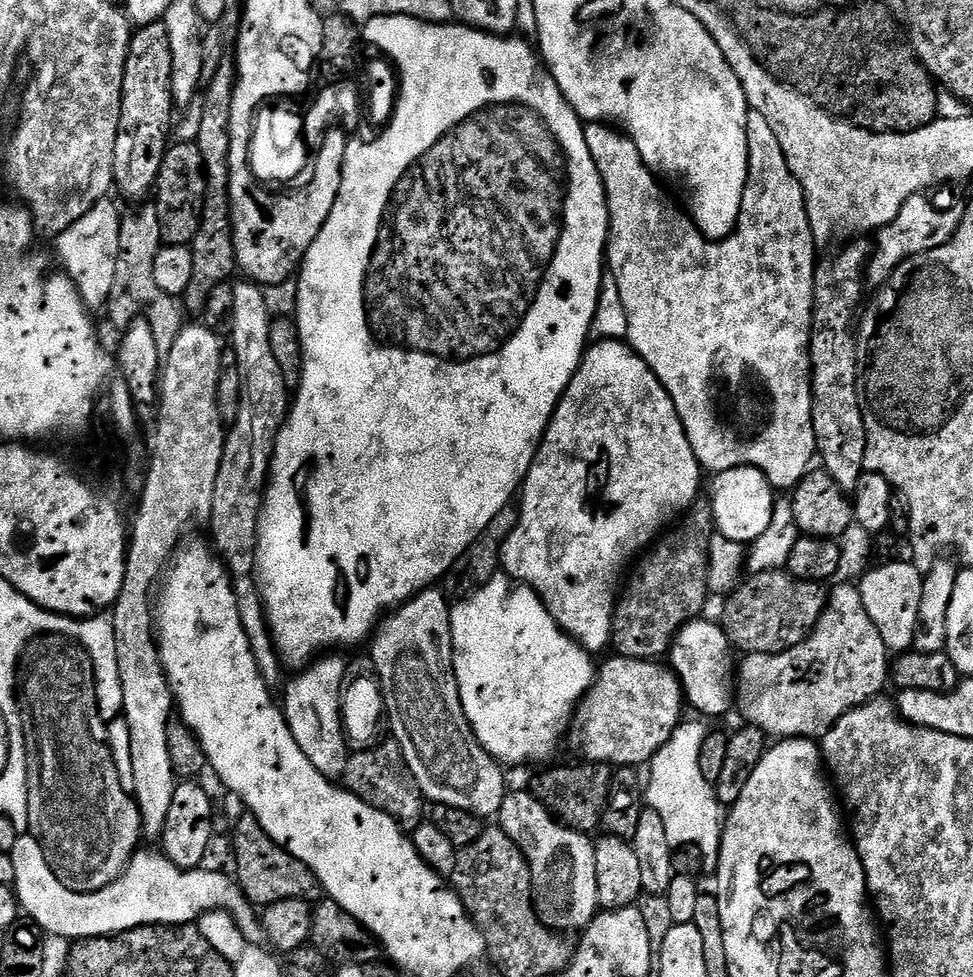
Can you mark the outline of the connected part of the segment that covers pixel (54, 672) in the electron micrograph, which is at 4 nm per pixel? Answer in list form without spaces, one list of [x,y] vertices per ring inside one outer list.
[[[41,634],[29,644],[24,645],[24,654],[18,665],[18,672],[23,677],[18,684],[18,703],[24,731],[24,745],[28,751],[28,832],[42,846],[44,857],[48,859],[49,866],[62,882],[62,886],[75,892],[97,892],[110,886],[123,874],[124,867],[132,861],[132,857],[138,851],[136,843],[142,840],[142,829],[140,811],[129,789],[120,779],[115,758],[112,756],[112,748],[108,744],[106,722],[100,717],[100,709],[96,703],[96,675],[92,669],[92,660],[88,657],[88,651],[81,648],[79,644],[59,634]]]

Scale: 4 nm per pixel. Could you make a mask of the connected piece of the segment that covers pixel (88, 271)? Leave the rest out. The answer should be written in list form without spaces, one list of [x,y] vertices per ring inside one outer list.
[[[108,198],[98,201],[87,214],[78,218],[78,222],[74,222],[74,226],[67,228],[54,240],[56,252],[64,263],[63,271],[75,282],[85,305],[92,310],[103,309],[107,305],[110,286],[114,286],[114,266],[118,258],[122,212],[110,201]]]

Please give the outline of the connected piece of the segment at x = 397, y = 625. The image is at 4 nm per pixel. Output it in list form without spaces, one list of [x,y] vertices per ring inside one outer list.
[[[433,586],[417,592],[413,600],[385,615],[371,637],[372,664],[376,667],[380,691],[384,693],[386,724],[388,720],[392,727],[391,739],[400,743],[404,761],[414,774],[420,791],[432,804],[454,806],[481,818],[495,817],[506,795],[505,769],[480,745],[462,710],[452,665],[452,608],[440,590]]]

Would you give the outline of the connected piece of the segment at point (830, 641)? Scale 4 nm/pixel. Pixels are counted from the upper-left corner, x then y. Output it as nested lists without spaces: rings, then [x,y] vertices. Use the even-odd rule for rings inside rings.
[[[840,584],[833,592],[829,591],[826,596],[824,612],[820,616],[819,622],[816,623],[816,629],[808,635],[807,640],[803,640],[798,646],[794,646],[785,652],[779,652],[773,656],[754,656],[745,655],[744,660],[738,664],[738,683],[736,686],[735,707],[740,708],[740,712],[745,716],[747,723],[753,728],[760,728],[772,738],[822,738],[828,733],[832,727],[849,712],[851,708],[857,708],[863,704],[867,704],[870,700],[875,700],[881,695],[880,692],[890,680],[890,653],[888,647],[882,642],[882,638],[878,634],[878,626],[874,626],[874,622],[870,622],[870,614],[866,614],[866,606],[862,606],[862,598],[860,597],[859,587],[853,584]]]

